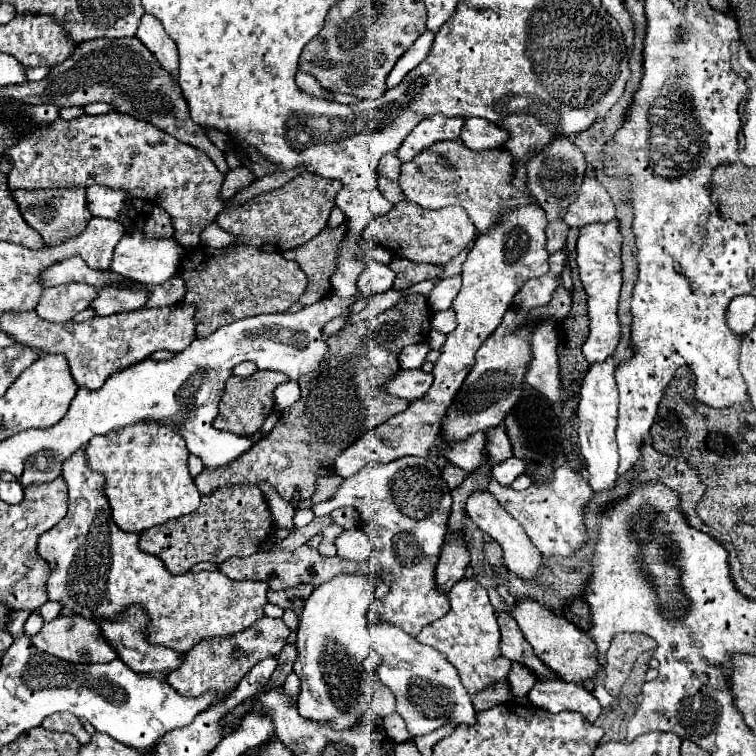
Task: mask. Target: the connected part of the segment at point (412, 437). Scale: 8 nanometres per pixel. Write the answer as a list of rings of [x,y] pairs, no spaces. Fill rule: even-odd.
[[[531,198],[531,202],[515,206],[515,208],[507,208],[499,220],[495,224],[489,226],[487,232],[479,234],[473,242],[473,248],[467,254],[467,260],[463,262],[463,286],[457,294],[457,298],[453,300],[453,310],[457,312],[457,328],[453,332],[447,334],[447,340],[441,348],[441,358],[435,362],[435,380],[429,388],[429,392],[417,400],[413,400],[409,404],[409,408],[393,418],[389,418],[387,422],[383,422],[381,426],[365,432],[355,444],[351,444],[349,448],[345,448],[337,458],[335,458],[335,472],[343,478],[349,478],[353,474],[359,472],[359,468],[363,468],[369,462],[393,462],[397,458],[403,456],[427,456],[429,448],[439,444],[439,430],[441,430],[441,418],[445,414],[445,410],[451,406],[457,390],[461,388],[465,376],[469,374],[469,370],[475,364],[475,352],[477,348],[487,340],[487,336],[501,324],[503,314],[507,312],[507,308],[513,302],[513,296],[521,290],[521,286],[527,280],[533,278],[541,278],[545,276],[545,272],[549,272],[549,264],[547,264],[547,250],[545,250],[545,228],[547,228],[547,216],[545,210],[537,204],[535,198]]]

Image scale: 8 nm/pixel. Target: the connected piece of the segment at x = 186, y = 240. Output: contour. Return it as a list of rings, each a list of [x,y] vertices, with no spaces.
[[[109,112],[101,116],[79,116],[75,120],[57,118],[53,124],[45,128],[31,128],[23,122],[17,122],[23,138],[13,148],[7,148],[5,154],[13,160],[13,170],[7,176],[9,190],[37,190],[37,188],[89,188],[93,184],[105,188],[117,188],[127,192],[133,198],[143,198],[151,204],[165,208],[175,226],[175,240],[181,246],[197,246],[201,230],[215,220],[215,216],[223,208],[223,200],[219,198],[219,190],[223,184],[223,174],[215,168],[215,164],[205,156],[205,152],[179,142],[167,132],[155,128],[153,124],[133,120],[121,112]]]

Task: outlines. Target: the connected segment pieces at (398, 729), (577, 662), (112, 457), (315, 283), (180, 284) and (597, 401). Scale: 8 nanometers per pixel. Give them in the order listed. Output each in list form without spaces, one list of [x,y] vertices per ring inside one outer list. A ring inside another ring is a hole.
[[[397,712],[391,714],[389,718],[385,718],[385,720],[383,720],[383,726],[385,726],[387,736],[393,738],[395,742],[407,740],[407,728],[405,728],[405,722],[401,720],[401,716],[397,716]]]
[[[533,600],[517,602],[517,606],[513,610],[513,616],[515,616],[521,632],[525,634],[525,640],[533,646],[535,654],[539,656],[539,660],[547,668],[553,668],[553,672],[561,680],[567,680],[567,682],[585,682],[585,680],[591,680],[597,674],[597,668],[599,668],[597,646],[573,622],[569,622],[563,616],[557,616],[555,612],[547,610],[545,606],[537,604]]]
[[[133,424],[105,436],[93,436],[85,448],[87,466],[105,478],[103,492],[121,530],[143,532],[199,508],[199,490],[187,468],[187,448],[169,426]]]
[[[343,222],[337,228],[325,226],[315,238],[283,254],[287,260],[297,262],[309,278],[307,290],[299,298],[301,306],[311,306],[333,294],[331,276],[337,270],[341,242],[345,240],[345,234],[347,234],[347,222]]]
[[[175,274],[163,284],[145,284],[145,290],[147,290],[147,304],[143,308],[171,306],[171,304],[177,304],[183,300],[185,282],[179,274]]]
[[[609,356],[603,362],[591,364],[583,382],[581,382],[581,400],[579,400],[579,448],[587,462],[587,480],[593,492],[613,490],[617,482],[617,442],[615,442],[615,426],[617,426],[617,408],[619,408],[619,390],[615,382],[615,362]]]

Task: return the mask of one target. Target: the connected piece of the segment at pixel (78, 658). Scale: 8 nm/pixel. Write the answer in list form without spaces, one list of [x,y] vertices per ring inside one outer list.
[[[71,614],[71,616],[57,616],[55,620],[51,622],[45,622],[45,626],[35,634],[31,636],[31,642],[47,652],[47,654],[53,654],[61,660],[71,660],[71,662],[79,662],[79,664],[91,664],[91,662],[109,662],[109,660],[115,660],[117,658],[117,652],[113,652],[113,648],[109,648],[109,644],[105,642],[101,630],[99,630],[99,624],[95,620],[89,620],[89,618],[83,618],[79,614]]]

